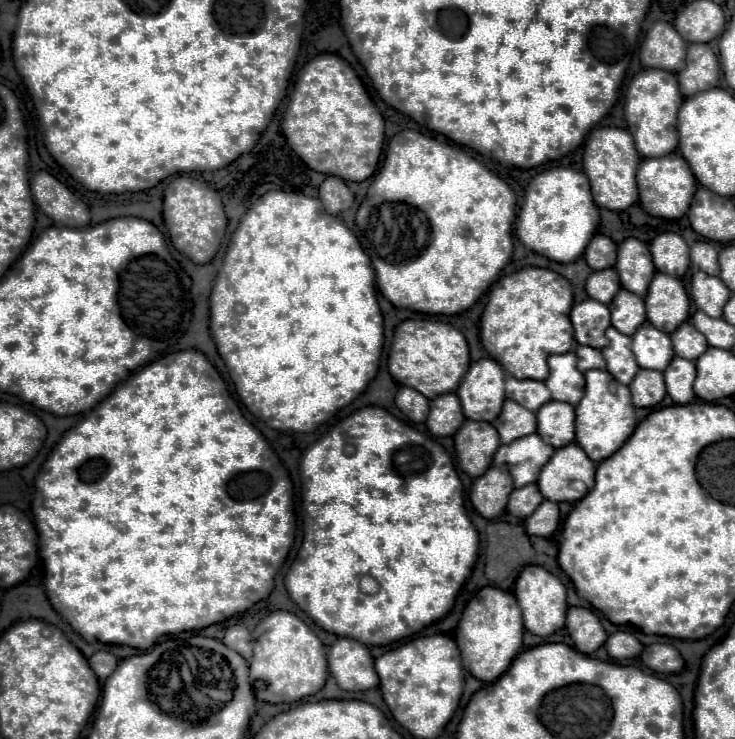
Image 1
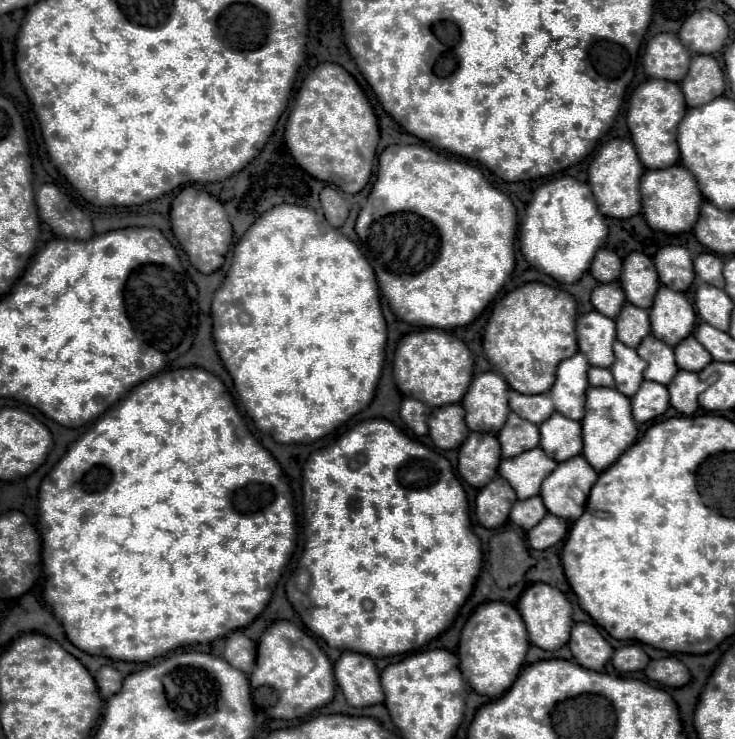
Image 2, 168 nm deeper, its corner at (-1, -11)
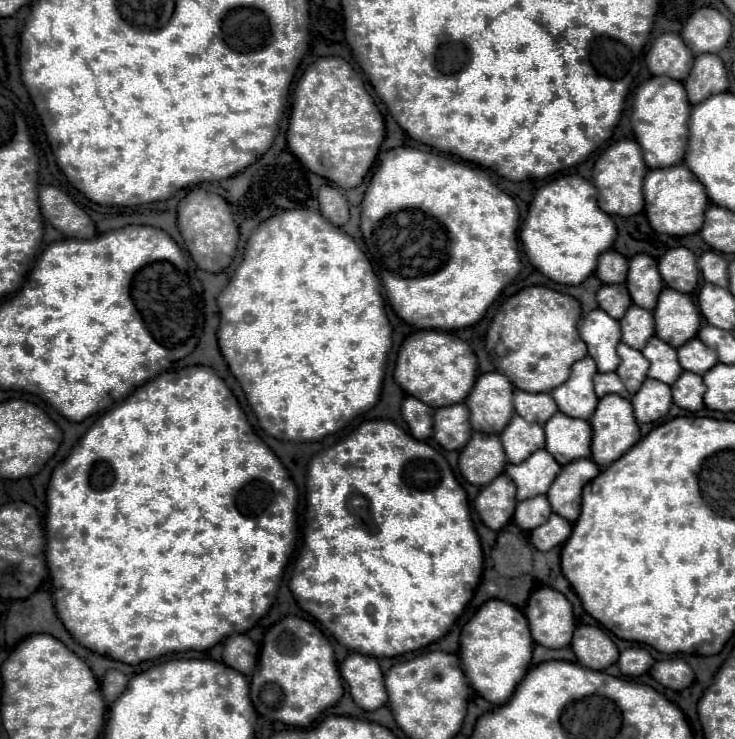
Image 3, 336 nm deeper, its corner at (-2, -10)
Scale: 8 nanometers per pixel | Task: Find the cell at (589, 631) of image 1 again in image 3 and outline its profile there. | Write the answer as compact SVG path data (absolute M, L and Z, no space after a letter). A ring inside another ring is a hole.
M578 626L572 640L578 662L590 670L606 670L618 660L618 648L600 626Z

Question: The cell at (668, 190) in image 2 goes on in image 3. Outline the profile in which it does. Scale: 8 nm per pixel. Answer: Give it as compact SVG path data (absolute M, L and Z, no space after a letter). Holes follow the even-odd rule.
M684 164L648 170L644 178L644 200L644 212L648 216L648 222L660 234L688 236L696 234L702 228L708 196L702 182L698 182L698 178L694 178L694 174L690 174Z

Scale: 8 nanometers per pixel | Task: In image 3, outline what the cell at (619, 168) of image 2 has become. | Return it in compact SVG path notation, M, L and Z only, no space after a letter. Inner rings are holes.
M618 140L612 144L604 154L598 156L592 168L592 182L598 188L598 206L606 214L618 216L634 216L642 212L644 198L642 198L642 178L646 174L646 164L642 162L642 150L634 140Z

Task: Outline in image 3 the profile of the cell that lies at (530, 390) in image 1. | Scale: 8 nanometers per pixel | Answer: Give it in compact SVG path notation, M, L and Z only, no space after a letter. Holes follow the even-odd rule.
M514 390L514 408L516 414L522 414L528 422L538 422L544 426L556 412L558 406L550 394L530 394L522 390Z

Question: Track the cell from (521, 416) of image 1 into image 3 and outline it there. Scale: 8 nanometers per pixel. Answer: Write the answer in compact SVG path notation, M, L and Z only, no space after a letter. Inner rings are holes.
M514 414L506 430L500 434L510 464L526 460L534 450L544 448L544 430L538 424L526 422L522 416Z

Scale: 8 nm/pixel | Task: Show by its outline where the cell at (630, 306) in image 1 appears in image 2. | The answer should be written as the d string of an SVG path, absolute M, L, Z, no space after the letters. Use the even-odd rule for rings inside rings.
M625 303L621 313L615 319L617 323L617 339L627 347L637 347L645 335L649 335L649 311L641 307L633 307Z

